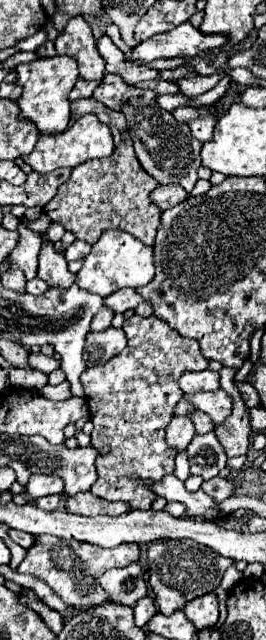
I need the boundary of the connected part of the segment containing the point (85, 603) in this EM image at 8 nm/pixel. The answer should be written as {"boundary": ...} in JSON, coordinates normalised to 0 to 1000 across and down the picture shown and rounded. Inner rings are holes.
{"boundary":[[[128,838],[128,850],[98,859],[98,872],[60,888],[60,894],[113,897],[128,903],[165,906],[233,941],[271,947],[271,959],[241,963],[248,975],[271,963],[331,953],[338,947],[368,947],[406,938],[398,922],[376,916],[368,903],[436,884],[481,884],[526,872],[519,850],[451,850],[444,856],[368,856],[353,850],[308,850],[293,844],[218,844],[211,838]]]}

